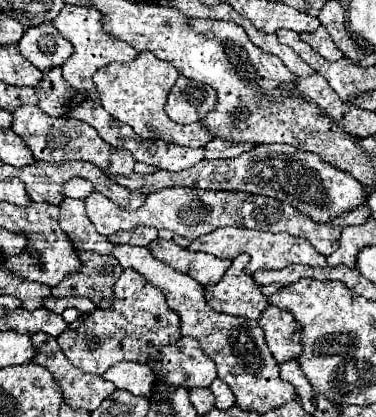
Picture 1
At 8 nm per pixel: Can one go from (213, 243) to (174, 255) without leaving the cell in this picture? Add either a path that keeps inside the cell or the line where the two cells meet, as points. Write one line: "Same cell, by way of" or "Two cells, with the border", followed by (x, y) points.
Two cells, with the border (188, 248), (192, 251), (206, 252), (209, 254), (213, 254), (213, 256), (217, 256), (217, 258), (231, 259), (232, 261)

